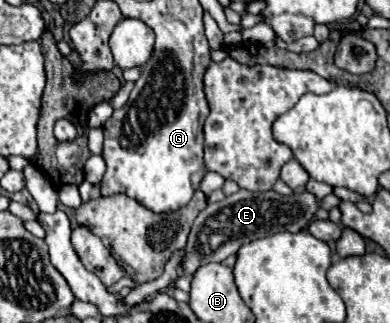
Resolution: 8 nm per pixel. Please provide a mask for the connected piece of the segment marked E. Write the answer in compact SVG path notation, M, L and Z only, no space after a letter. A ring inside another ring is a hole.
M240 189L238 193L226 197L224 201L218 203L208 203L204 211L198 213L188 245L186 245L186 261L184 261L184 271L194 273L200 265L212 263L212 261L224 261L228 255L234 255L240 245L246 245L248 241L256 241L260 237L274 235L278 231L288 231L288 233L298 233L302 231L316 215L320 203L316 197L308 191L294 193L292 197L278 195L276 191L262 191L262 193L252 193L246 189Z

